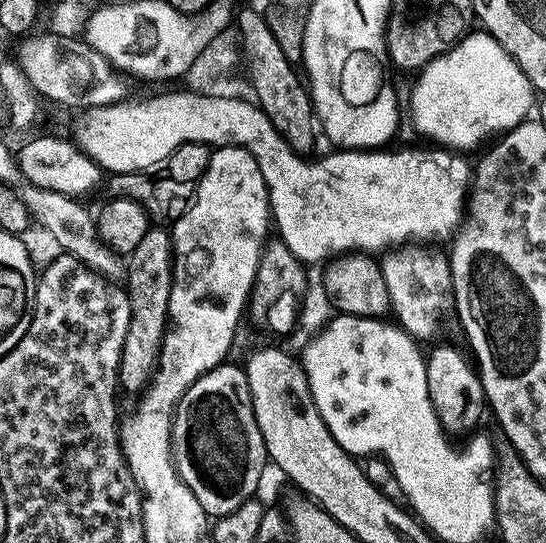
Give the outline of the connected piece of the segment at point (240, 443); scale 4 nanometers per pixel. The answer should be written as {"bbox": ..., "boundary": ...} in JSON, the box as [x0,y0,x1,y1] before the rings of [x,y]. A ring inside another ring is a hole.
{"bbox":[172,363,268,519],"boundary":[[[223,363],[196,379],[176,402],[172,418],[172,460],[182,482],[200,499],[206,516],[211,519],[226,517],[259,492],[260,471],[268,463],[264,435],[256,423],[250,384],[241,364]]]}

